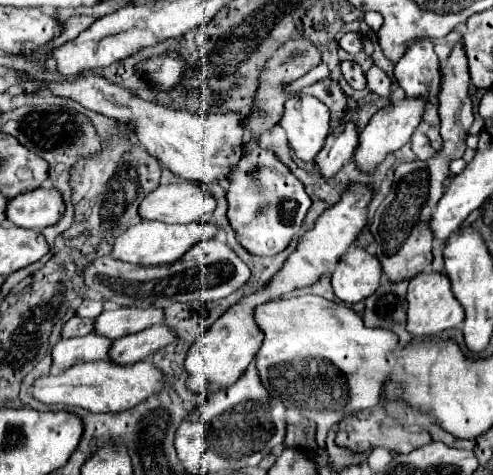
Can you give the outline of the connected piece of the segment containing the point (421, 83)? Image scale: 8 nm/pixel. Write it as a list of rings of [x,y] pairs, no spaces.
[[[418,41],[410,45],[410,51],[398,61],[394,75],[398,85],[406,91],[406,97],[424,99],[424,121],[438,125],[438,91],[440,91],[440,65],[434,53],[432,41]]]

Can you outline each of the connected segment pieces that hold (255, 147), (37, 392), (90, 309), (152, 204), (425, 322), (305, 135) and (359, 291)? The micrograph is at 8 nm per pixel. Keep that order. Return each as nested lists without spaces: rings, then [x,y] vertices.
[[[250,139],[248,147],[244,149],[244,157],[240,159],[238,167],[234,169],[234,175],[230,175],[230,187],[228,187],[228,221],[236,233],[238,243],[250,251],[252,255],[268,257],[282,253],[292,237],[300,231],[302,221],[310,209],[310,197],[306,195],[302,183],[290,173],[290,169],[278,161],[278,157],[270,149],[262,149],[258,139]]]
[[[94,361],[80,363],[72,369],[62,371],[60,375],[38,377],[32,385],[32,397],[44,405],[66,405],[66,407],[82,407],[92,413],[118,413],[136,407],[154,391],[160,391],[164,383],[164,375],[150,363],[134,363],[132,367],[122,367],[110,361]]]
[[[84,299],[82,305],[76,309],[78,317],[88,317],[88,319],[96,319],[102,313],[102,301],[100,299]]]
[[[178,183],[178,185],[160,185],[156,191],[150,191],[146,199],[142,199],[138,207],[138,215],[142,219],[154,219],[164,223],[192,223],[200,221],[204,215],[210,215],[216,207],[212,195],[208,195],[198,183]]]
[[[418,273],[414,279],[410,279],[406,301],[406,329],[412,337],[432,337],[462,323],[462,305],[454,299],[450,281],[442,273]]]
[[[314,97],[288,99],[280,125],[288,133],[296,157],[312,161],[330,133],[330,111]]]
[[[352,247],[342,255],[336,271],[332,273],[332,289],[340,301],[358,303],[378,289],[380,277],[382,267],[378,259],[364,249]]]

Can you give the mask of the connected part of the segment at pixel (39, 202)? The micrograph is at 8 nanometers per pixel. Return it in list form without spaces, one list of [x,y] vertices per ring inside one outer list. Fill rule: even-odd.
[[[34,189],[28,193],[22,193],[14,199],[10,199],[10,203],[6,205],[6,219],[16,225],[16,227],[26,227],[26,229],[44,229],[54,225],[60,219],[60,211],[64,209],[62,203],[62,195],[54,189]]]

